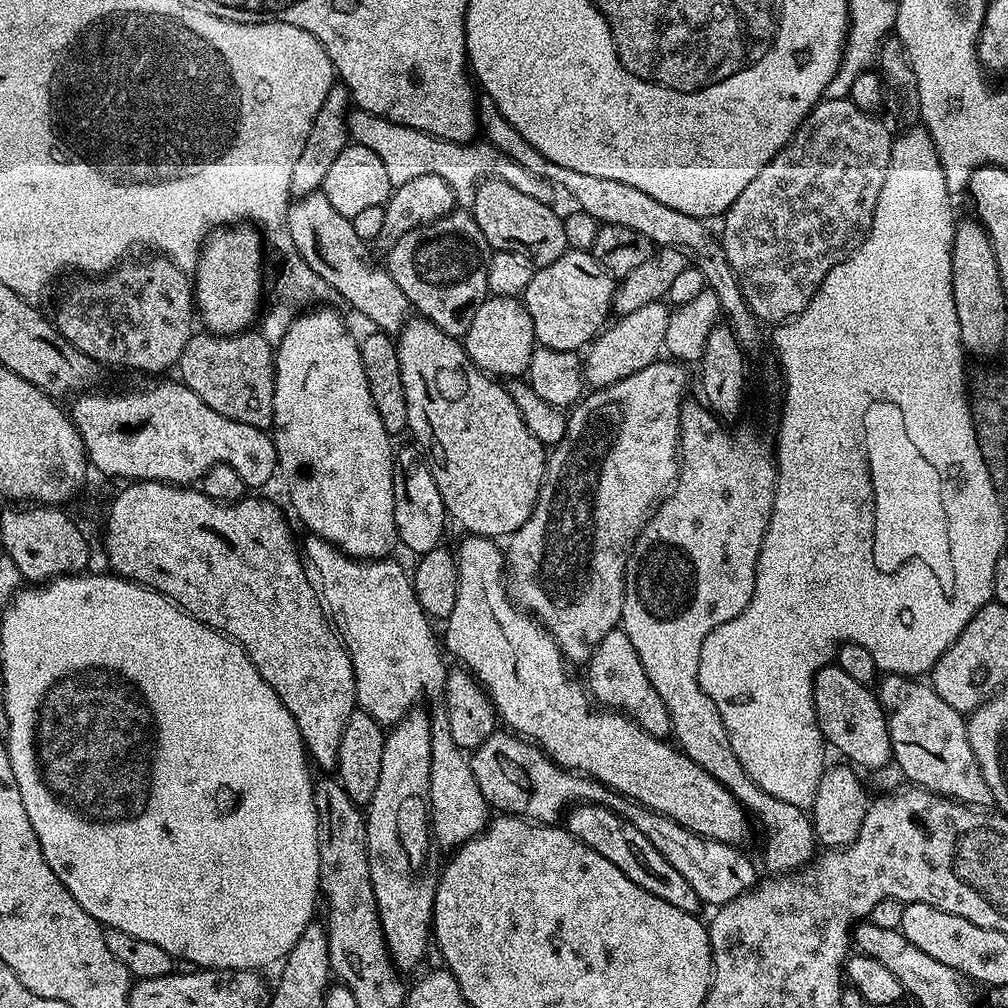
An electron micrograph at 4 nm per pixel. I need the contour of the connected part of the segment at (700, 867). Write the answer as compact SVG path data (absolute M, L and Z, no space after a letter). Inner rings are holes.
M508 730L493 732L482 746L478 746L470 756L472 773L486 797L489 805L497 813L520 816L538 824L556 824L567 809L578 804L601 804L614 810L630 826L650 838L650 846L690 882L694 894L698 894L701 905L719 906L746 894L756 887L758 875L752 860L743 847L718 842L702 834L694 834L686 826L652 812L638 800L630 800L613 792L611 788L598 783L591 776L577 774L555 764L544 751L530 740L521 739Z

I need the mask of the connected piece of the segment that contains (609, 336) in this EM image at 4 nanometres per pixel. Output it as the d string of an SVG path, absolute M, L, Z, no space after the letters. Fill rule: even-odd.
M655 300L646 306L642 306L639 310L634 310L630 314L620 316L613 328L611 326L605 327L587 349L587 352L589 351L588 357L586 355L583 357L582 367L584 369L585 381L593 389L605 388L622 378L626 378L630 374L634 374L638 370L642 370L646 366L650 366L655 360L661 359L664 352L666 322L668 321L669 311L670 308L667 303Z

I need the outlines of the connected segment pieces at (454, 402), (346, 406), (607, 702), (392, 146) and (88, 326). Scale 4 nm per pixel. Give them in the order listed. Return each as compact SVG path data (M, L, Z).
M410 318L404 323L398 335L395 337L396 349L398 350L398 366L402 370L402 390L406 390L406 418L408 419L407 431L412 432L414 439L420 443L420 448L425 452L426 463L434 482L438 486L438 493L442 496L447 515L452 520L456 519L465 529L465 533L474 536L487 536L489 538L507 538L515 534L530 518L534 506L538 502L540 487L544 481L544 469L546 467L546 446L530 434L518 406L514 402L511 391L507 387L503 388L499 379L493 378L487 372L482 371L468 357L468 352L464 349L463 343L455 336L448 336L438 326L434 326L423 318Z
M316 306L305 310L296 317L296 321L286 330L286 338L275 345L276 385L274 386L274 418L270 435L276 443L276 458L279 471L284 472L284 480L288 483L288 496L292 499L292 508L296 516L309 529L311 535L330 542L335 548L345 552L347 556L355 556L362 560L375 560L389 555L392 547L397 547L398 541L394 522L395 494L392 458L393 437L389 436L386 426L382 426L382 418L378 418L378 410L374 406L374 398L370 398L370 386L366 382L366 370L362 370L362 354L357 337L352 337L350 329L344 325L344 320L336 312L331 312L328 306Z
M616 627L613 632L606 634L606 638L602 638L602 642L598 642L594 654L588 659L586 671L586 687L591 699L600 703L597 705L623 712L652 736L664 738L671 733L672 719L666 710L666 702L658 698L658 690L654 690L650 678L646 678L638 650L634 650L630 638L626 638L623 627Z
M359 110L348 113L348 134L351 143L366 146L366 150L374 150L374 154L382 158L382 166L386 166L386 175L396 190L407 184L415 185L426 174L438 174L438 178L450 186L457 205L464 210L471 209L476 187L487 179L506 182L514 186L514 190L530 194L530 198L538 198L538 202L543 204L552 204L554 200L551 184L530 174L530 170L518 166L518 162L503 156L487 142L455 144L453 140L439 140L429 132L419 132L405 124L395 124L381 116L372 116L369 112Z
M156 258L160 260L136 260L133 264L128 264L129 262L121 262L116 265L115 268L112 269L110 272L106 272L103 274L96 274L93 275L91 278L80 278L80 281L77 282L76 285L73 286L72 289L69 290L68 293L65 294L64 297L60 300L60 305L56 308L56 316L54 315L54 323L56 325L56 329L63 334L63 336L69 340L73 346L75 346L78 350L82 350L82 354L86 354L91 358L91 360L96 361L97 364L101 366L107 366L107 364L117 364L120 368L137 368L140 372L160 372L156 374L164 374L167 368L175 369L177 365L179 365L180 359L182 358L182 350L186 350L186 342L194 335L194 328L192 328L192 320L194 324L194 288L193 285L190 283L190 276L189 273L184 272L181 270L173 260L167 258Z

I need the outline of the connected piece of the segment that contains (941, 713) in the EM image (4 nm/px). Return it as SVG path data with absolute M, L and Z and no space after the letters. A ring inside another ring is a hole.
M888 674L879 681L878 695L890 730L895 767L900 767L909 785L937 792L960 804L988 806L993 803L990 786L986 786L986 778L982 778L978 758L974 758L970 746L967 719L954 706L942 702L931 683Z

